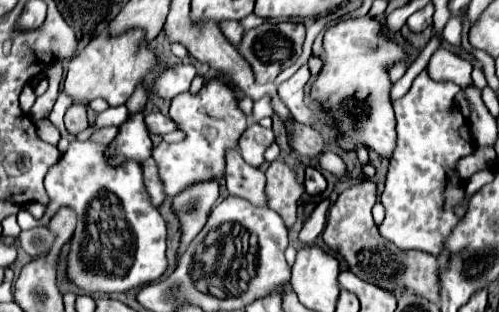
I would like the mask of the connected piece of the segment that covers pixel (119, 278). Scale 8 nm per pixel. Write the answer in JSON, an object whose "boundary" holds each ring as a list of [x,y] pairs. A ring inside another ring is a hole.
{"boundary":[[[74,141],[68,145],[66,153],[60,157],[60,161],[48,171],[46,175],[46,193],[50,195],[50,203],[46,205],[44,217],[34,219],[30,213],[20,211],[18,213],[18,225],[22,231],[28,231],[32,227],[46,227],[52,215],[60,207],[70,207],[76,211],[76,229],[70,239],[70,251],[66,257],[66,273],[68,279],[86,293],[124,293],[134,287],[138,287],[138,277],[144,279],[156,279],[162,277],[168,269],[166,263],[166,223],[158,209],[148,201],[148,195],[144,191],[142,183],[142,167],[134,161],[114,169],[108,167],[102,153],[106,145],[98,145],[94,141]]]}

